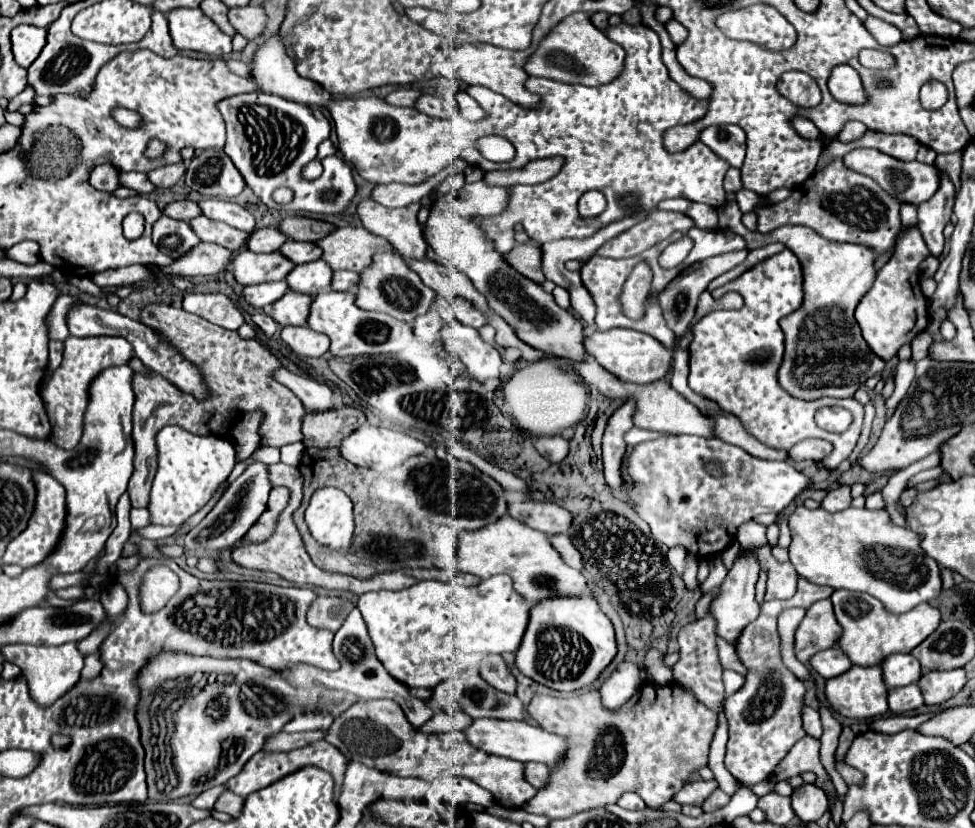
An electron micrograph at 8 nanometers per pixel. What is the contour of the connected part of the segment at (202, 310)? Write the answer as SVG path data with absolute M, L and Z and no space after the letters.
M187 293L183 299L183 309L195 313L223 329L233 329L233 323L245 323L241 311L235 303L221 293Z

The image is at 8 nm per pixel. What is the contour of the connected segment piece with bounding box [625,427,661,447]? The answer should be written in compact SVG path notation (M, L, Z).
M633 427L633 429L629 429L629 431L625 433L625 443L627 443L629 447L633 447L633 445L637 445L637 443L643 443L643 441L649 441L649 439L657 439L657 437L661 437L661 433L643 431L643 429L639 429L639 427Z

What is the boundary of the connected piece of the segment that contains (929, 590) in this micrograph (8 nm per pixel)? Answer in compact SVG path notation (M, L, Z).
M799 505L789 517L789 529L789 559L795 571L815 585L869 593L893 613L905 613L941 593L939 565L925 555L919 535L909 527L893 525L885 509L869 511L865 507L849 507L839 513L827 513L823 507L811 511Z

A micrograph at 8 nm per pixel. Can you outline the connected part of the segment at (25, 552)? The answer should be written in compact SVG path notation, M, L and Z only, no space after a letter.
M47 473L35 475L35 485L37 485L37 505L35 505L33 517L31 517L27 529L7 545L7 551L1 557L3 563L21 565L25 569L43 563L55 551L55 547L57 547L57 543L61 539L61 533L63 533L63 527L65 527L65 517L67 517L65 487Z

